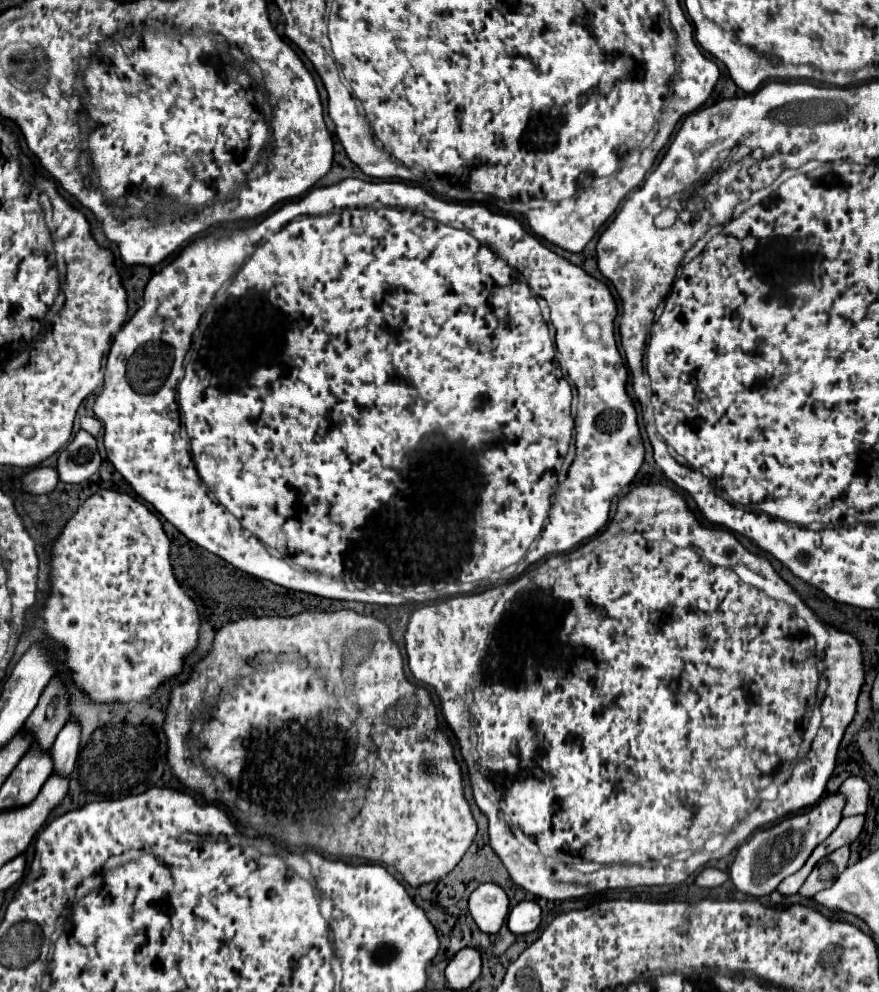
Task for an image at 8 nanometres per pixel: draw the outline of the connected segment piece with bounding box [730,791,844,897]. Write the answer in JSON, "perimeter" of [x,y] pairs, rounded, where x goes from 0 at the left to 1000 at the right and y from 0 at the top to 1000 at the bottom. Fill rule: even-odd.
{"perimeter":[[[949,797],[949,799],[942,799],[926,816],[910,822],[899,822],[887,830],[883,830],[881,834],[858,840],[846,852],[840,854],[837,866],[830,876],[830,884],[835,892],[844,900],[851,900],[856,904],[876,902],[878,898],[883,898],[885,890],[896,882],[906,880],[917,870],[922,860],[937,846],[947,842],[947,838],[958,828],[958,816],[960,816],[960,801],[956,797]]]}

